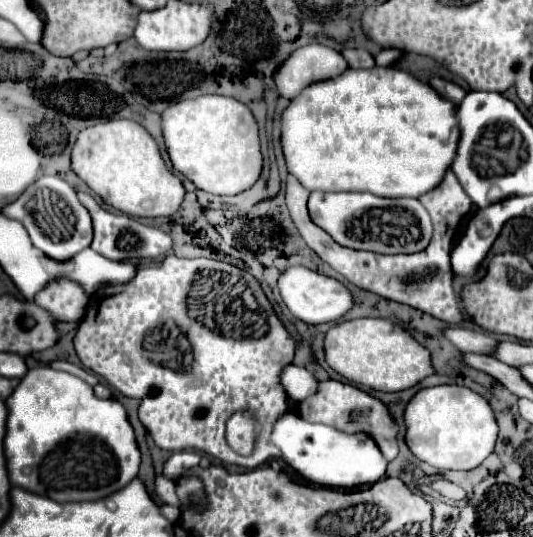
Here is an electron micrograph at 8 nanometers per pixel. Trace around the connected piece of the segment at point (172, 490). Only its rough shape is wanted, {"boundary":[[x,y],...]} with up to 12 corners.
{"boundary":[[156,475],[156,493],[168,505],[178,505],[176,485]]}

